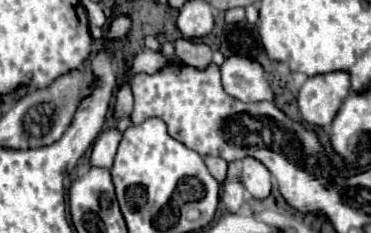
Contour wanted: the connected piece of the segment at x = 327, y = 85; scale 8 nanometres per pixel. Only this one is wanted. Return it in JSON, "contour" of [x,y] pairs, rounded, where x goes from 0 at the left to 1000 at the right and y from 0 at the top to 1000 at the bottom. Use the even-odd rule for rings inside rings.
{"contour":[[[933,309],[857,318],[819,352],[803,395],[803,481],[836,541],[889,541],[927,412],[943,403]]]}

